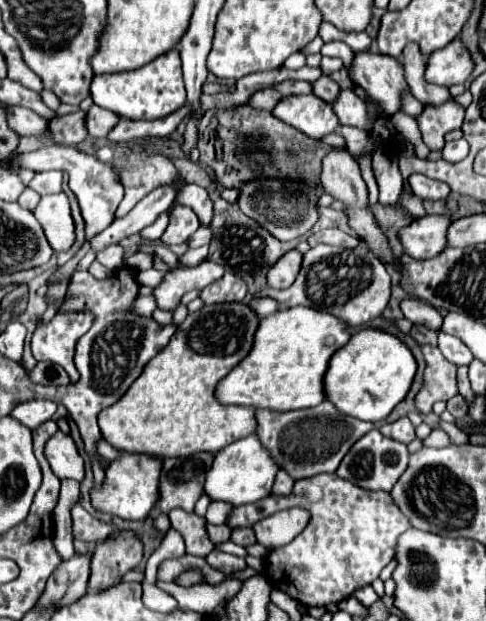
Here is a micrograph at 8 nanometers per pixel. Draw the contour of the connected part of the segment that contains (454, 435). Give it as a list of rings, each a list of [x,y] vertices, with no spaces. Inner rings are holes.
[[[440,420],[439,424],[441,429],[448,434],[451,443],[457,445],[469,443],[469,436],[459,430],[455,425],[445,422],[443,420]]]

